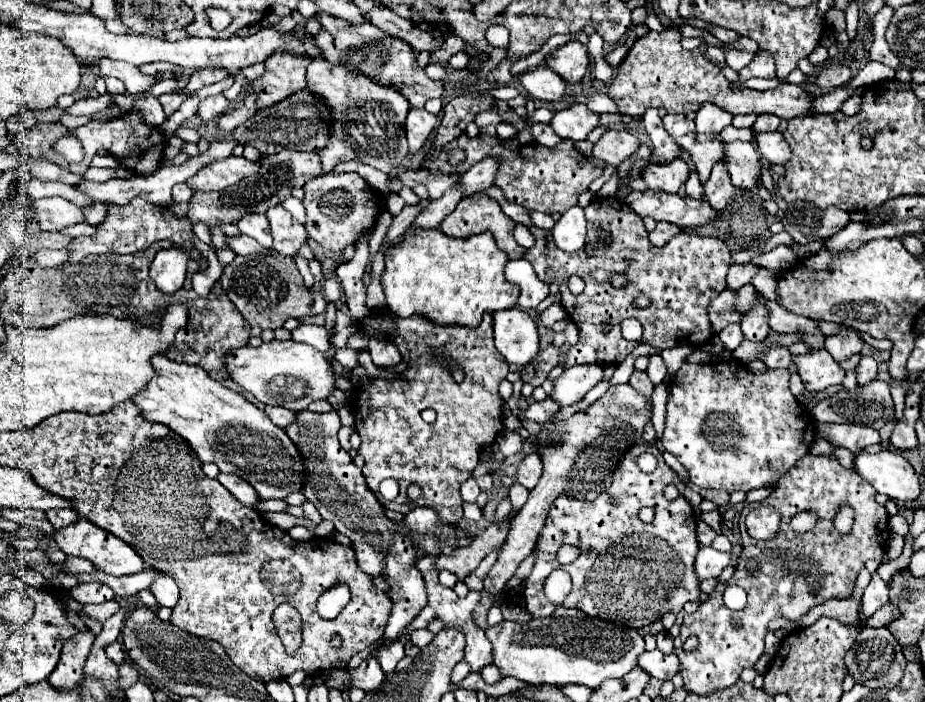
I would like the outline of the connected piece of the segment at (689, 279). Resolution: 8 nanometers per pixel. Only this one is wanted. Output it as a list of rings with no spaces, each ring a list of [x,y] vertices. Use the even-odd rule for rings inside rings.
[[[608,197],[606,203],[590,203],[586,207],[588,217],[588,237],[586,243],[594,245],[594,255],[586,255],[584,251],[566,253],[554,245],[552,231],[540,227],[528,227],[534,235],[534,247],[526,249],[524,259],[532,263],[538,275],[544,275],[546,267],[554,269],[552,281],[560,285],[562,293],[562,307],[566,309],[568,317],[578,325],[580,339],[576,345],[568,347],[564,353],[562,367],[574,367],[582,363],[600,363],[600,365],[620,365],[638,343],[626,341],[620,333],[620,323],[626,317],[634,317],[644,327],[642,341],[654,349],[668,349],[668,347],[702,347],[710,343],[716,335],[712,323],[708,319],[708,305],[710,301],[726,289],[726,275],[732,261],[732,255],[724,241],[712,237],[698,237],[688,233],[678,233],[672,237],[664,247],[654,247],[648,241],[648,231],[644,221],[638,213],[626,205],[624,199]],[[608,221],[604,227],[610,235],[610,241],[598,241],[600,225]],[[578,275],[584,279],[586,289],[580,295],[572,295],[568,291],[568,277]],[[612,275],[624,275],[628,279],[626,287],[616,289],[612,287]],[[644,293],[650,297],[650,305],[640,309],[634,305],[634,299]]]

